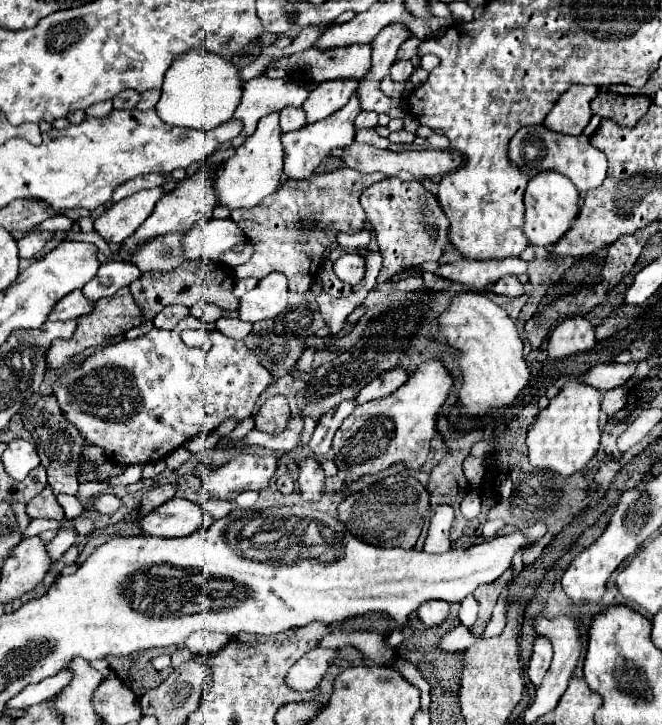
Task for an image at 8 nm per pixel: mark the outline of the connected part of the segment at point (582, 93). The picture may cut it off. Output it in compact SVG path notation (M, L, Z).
M571 85L547 113L543 125L547 129L565 133L565 135L581 135L585 125L591 119L591 99L599 93L593 85Z

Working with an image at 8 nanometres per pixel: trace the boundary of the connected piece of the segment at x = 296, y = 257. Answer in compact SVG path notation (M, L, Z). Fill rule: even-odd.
M341 167L331 173L313 175L305 181L285 181L285 185L261 201L257 209L241 209L231 213L233 221L245 229L245 237L255 241L255 253L245 263L235 267L235 275L263 279L267 273L283 271L289 279L289 289L295 293L311 291L321 265L325 247L335 247L335 231L357 233L365 225L365 211L359 205L363 189L383 179L383 173L359 173L351 167Z

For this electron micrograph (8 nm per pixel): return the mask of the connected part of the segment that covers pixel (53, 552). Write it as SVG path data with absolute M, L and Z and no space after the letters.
M59 529L59 535L53 541L47 543L49 545L49 555L53 557L53 561L57 561L73 543L75 543L75 535L69 533L69 531Z

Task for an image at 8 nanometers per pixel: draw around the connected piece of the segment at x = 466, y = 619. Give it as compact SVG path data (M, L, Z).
M467 595L461 603L461 609L459 609L459 619L465 627L471 627L475 621L477 621L477 611L479 611L479 601L473 597L473 595Z

